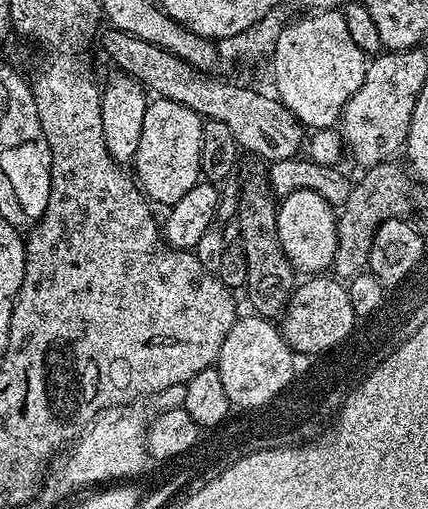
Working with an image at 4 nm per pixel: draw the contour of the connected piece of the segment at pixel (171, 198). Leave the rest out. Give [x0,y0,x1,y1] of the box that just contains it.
[134,97,202,205]

